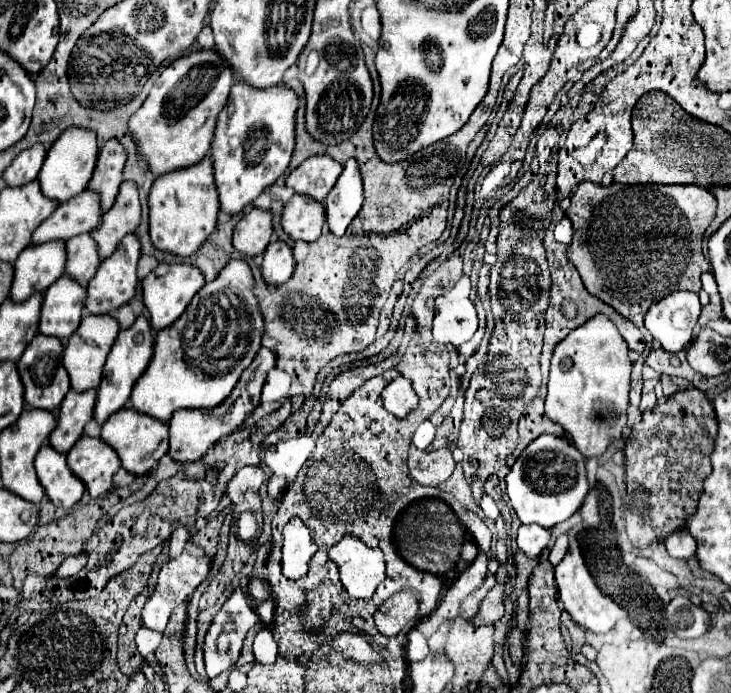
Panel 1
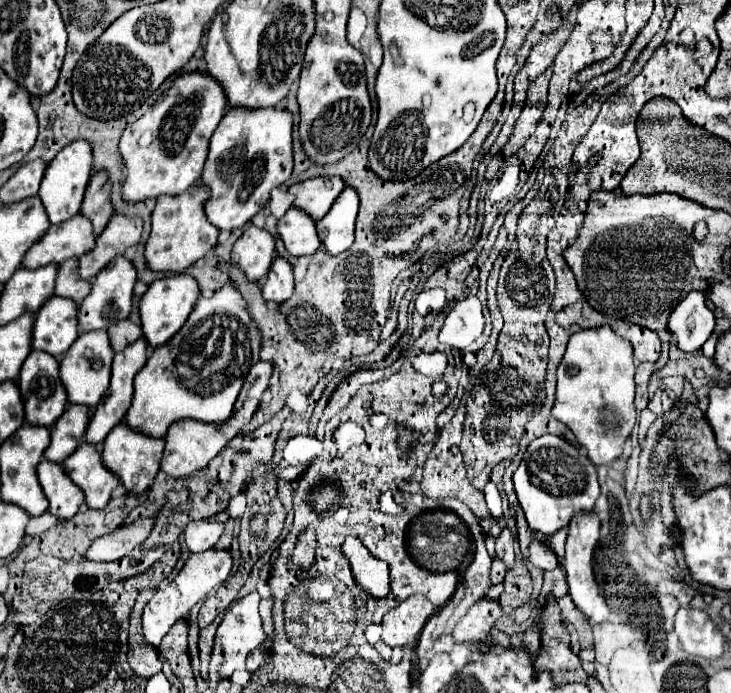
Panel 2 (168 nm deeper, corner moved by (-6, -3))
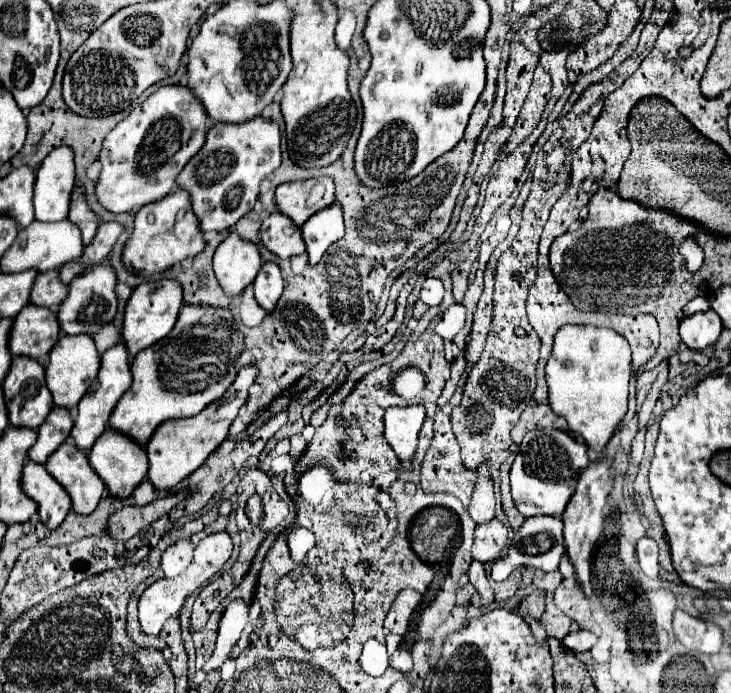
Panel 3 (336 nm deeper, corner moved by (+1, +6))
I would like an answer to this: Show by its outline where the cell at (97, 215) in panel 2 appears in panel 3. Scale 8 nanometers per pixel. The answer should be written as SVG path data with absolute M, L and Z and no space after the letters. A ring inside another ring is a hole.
M74 188L74 192L72 192L68 220L74 222L74 224L80 228L80 232L82 232L82 242L84 242L84 246L88 246L88 244L92 242L96 230L98 230L98 218L96 218L96 214L88 208L82 188Z

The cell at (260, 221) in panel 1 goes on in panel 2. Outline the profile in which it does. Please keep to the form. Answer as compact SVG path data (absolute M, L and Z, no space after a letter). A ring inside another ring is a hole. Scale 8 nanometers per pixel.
M247 225L231 251L231 261L247 273L247 279L257 281L267 275L275 253L275 237L267 229Z

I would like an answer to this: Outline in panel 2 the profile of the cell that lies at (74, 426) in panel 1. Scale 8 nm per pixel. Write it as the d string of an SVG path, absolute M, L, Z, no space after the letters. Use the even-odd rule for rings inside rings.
M69 405L51 429L51 443L45 449L45 459L63 463L83 441L89 423L87 405Z

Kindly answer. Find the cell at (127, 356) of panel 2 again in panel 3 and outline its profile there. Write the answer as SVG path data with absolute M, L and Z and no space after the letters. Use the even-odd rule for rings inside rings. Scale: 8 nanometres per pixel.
M116 344L114 348L106 350L102 356L100 356L100 370L98 370L98 386L96 390L88 394L84 394L84 398L78 402L78 416L74 420L74 428L70 432L74 444L80 448L80 450L90 450L94 446L94 442L98 440L98 436L106 430L106 424L108 424L108 418L114 410L114 406L118 404L118 398L128 390L132 382L132 376L130 376L130 364L128 364L128 352L124 348L124 344Z

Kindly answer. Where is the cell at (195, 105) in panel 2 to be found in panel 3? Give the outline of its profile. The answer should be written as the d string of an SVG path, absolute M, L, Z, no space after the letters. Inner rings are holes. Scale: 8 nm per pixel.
M188 86L158 88L104 138L98 158L102 170L96 184L96 200L100 202L102 208L114 214L138 212L142 206L162 200L176 188L176 176L186 166L186 162L204 146L206 132L208 132L208 114L204 114L200 102L196 100L196 96L190 92Z

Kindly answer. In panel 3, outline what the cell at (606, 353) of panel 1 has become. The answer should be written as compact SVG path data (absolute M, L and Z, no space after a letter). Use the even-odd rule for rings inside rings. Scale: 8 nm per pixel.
M562 326L554 336L552 356L546 364L546 382L548 382L548 398L550 406L558 416L564 416L570 430L584 436L588 448L594 452L602 452L608 440L614 434L614 428L626 414L628 402L628 380L630 380L630 346L624 336L610 328L596 328L596 326Z

